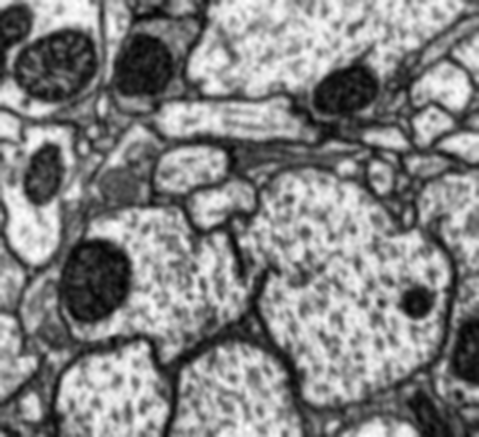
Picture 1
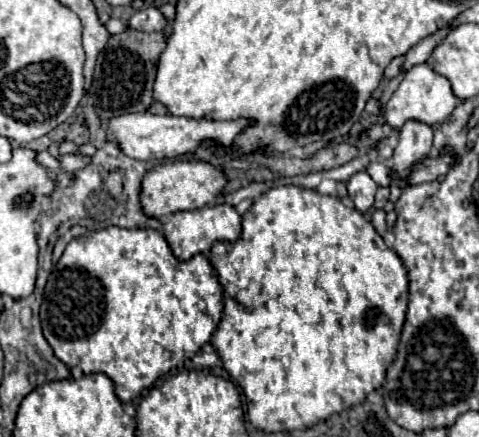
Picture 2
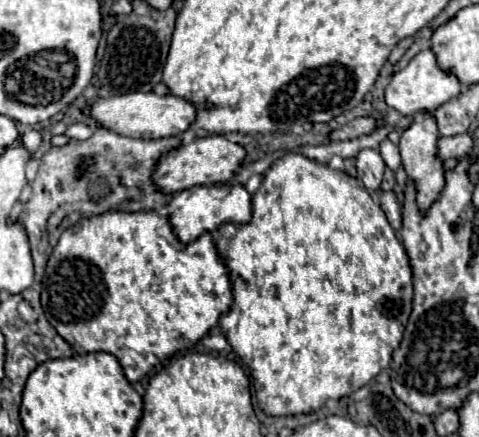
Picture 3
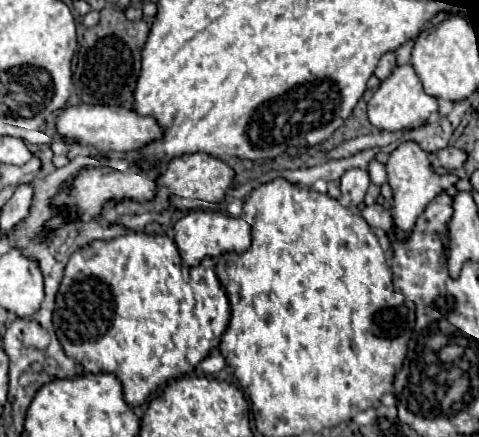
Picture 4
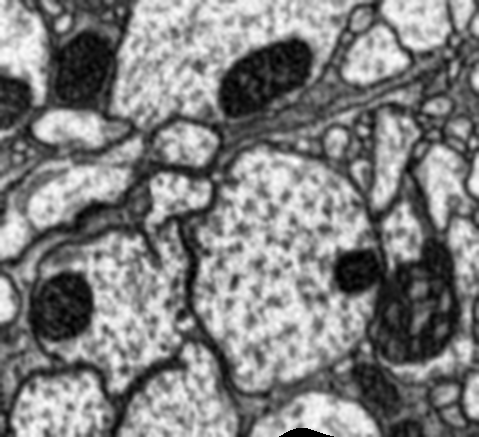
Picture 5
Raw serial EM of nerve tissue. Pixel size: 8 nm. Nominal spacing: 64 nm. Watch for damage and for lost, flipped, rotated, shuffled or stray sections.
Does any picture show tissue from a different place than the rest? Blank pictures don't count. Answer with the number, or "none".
none

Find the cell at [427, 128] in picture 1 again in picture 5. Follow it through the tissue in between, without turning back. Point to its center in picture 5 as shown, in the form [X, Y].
[395, 134]

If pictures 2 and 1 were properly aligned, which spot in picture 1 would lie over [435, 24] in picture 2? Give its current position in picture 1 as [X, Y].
[452, 20]

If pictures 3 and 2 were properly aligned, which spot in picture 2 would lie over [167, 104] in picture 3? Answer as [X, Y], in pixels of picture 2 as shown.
[156, 124]

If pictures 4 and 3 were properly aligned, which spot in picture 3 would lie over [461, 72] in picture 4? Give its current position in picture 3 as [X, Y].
[478, 59]

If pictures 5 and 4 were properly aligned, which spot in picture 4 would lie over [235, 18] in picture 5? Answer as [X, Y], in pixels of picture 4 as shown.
[263, 55]

